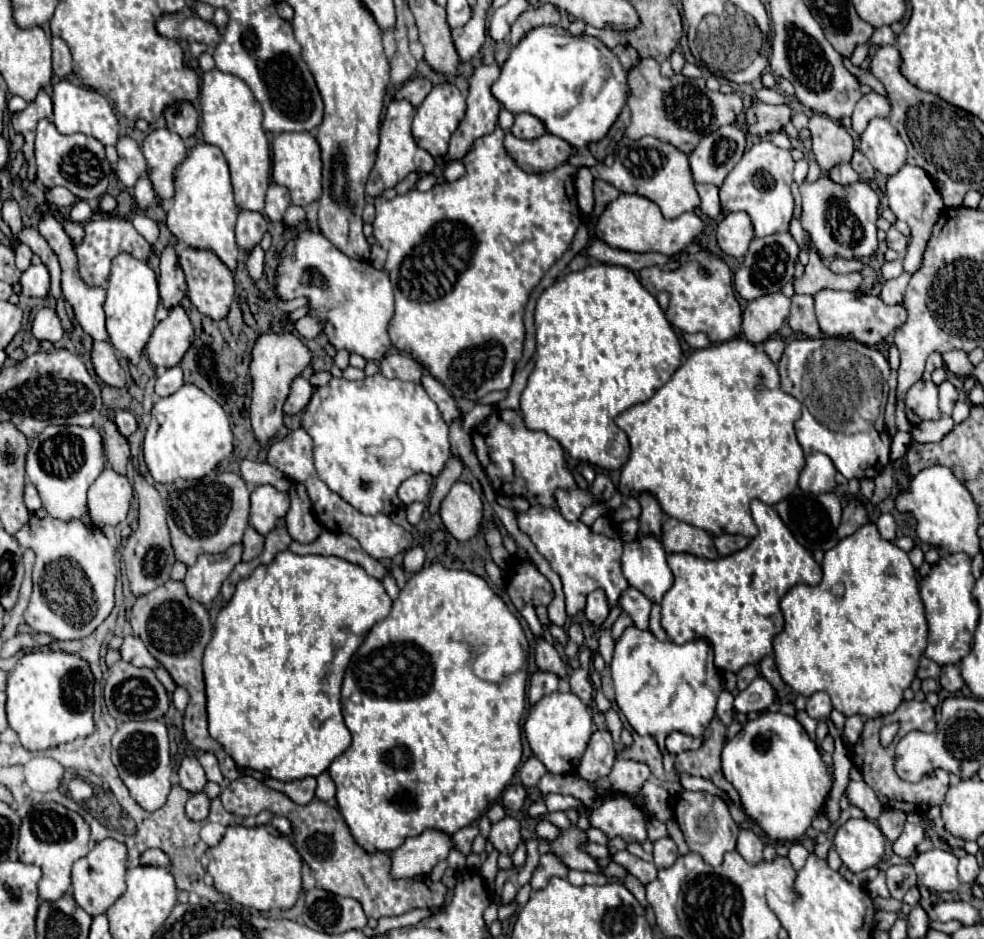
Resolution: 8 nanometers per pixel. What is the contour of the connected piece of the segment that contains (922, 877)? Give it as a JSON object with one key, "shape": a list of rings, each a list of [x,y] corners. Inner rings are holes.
{"shape":[[[930,849],[916,857],[914,871],[918,881],[924,883],[930,891],[956,891],[960,887],[958,881],[958,857],[944,849]]]}

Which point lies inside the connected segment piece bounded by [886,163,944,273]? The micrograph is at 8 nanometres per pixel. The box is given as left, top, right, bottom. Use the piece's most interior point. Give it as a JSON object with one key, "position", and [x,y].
{"position":[912,197]}

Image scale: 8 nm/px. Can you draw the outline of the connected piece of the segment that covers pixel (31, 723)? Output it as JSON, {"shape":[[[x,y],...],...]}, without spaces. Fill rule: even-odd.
{"shape":[[[62,651],[26,653],[16,669],[8,673],[8,725],[18,733],[28,751],[42,751],[70,743],[76,737],[88,737],[94,731],[92,721],[92,685],[94,677],[84,659]]]}

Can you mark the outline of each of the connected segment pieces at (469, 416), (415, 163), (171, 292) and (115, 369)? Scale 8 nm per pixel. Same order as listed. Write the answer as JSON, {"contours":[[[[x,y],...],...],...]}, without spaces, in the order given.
{"contours":[[[[474,405],[474,409],[470,411],[470,413],[466,413],[464,415],[464,429],[466,431],[470,431],[474,425],[478,425],[478,423],[482,423],[490,413],[494,411],[494,407],[492,405]]],[[[392,101],[388,105],[386,117],[382,121],[380,127],[380,145],[378,145],[378,159],[374,169],[370,171],[370,177],[366,181],[366,193],[372,197],[378,197],[384,193],[384,189],[388,187],[396,187],[396,183],[400,183],[410,171],[418,171],[418,173],[430,173],[434,169],[434,159],[430,153],[426,153],[424,149],[420,149],[414,143],[414,137],[410,133],[410,125],[412,125],[412,115],[414,109],[408,101]]],[[[166,247],[160,257],[160,277],[158,277],[158,289],[160,289],[160,301],[166,309],[172,309],[180,305],[184,297],[184,273],[178,263],[178,255],[172,247]]],[[[94,341],[94,351],[92,351],[92,363],[96,369],[96,375],[110,387],[126,387],[126,371],[120,367],[114,349],[110,343],[104,341]]]]}

